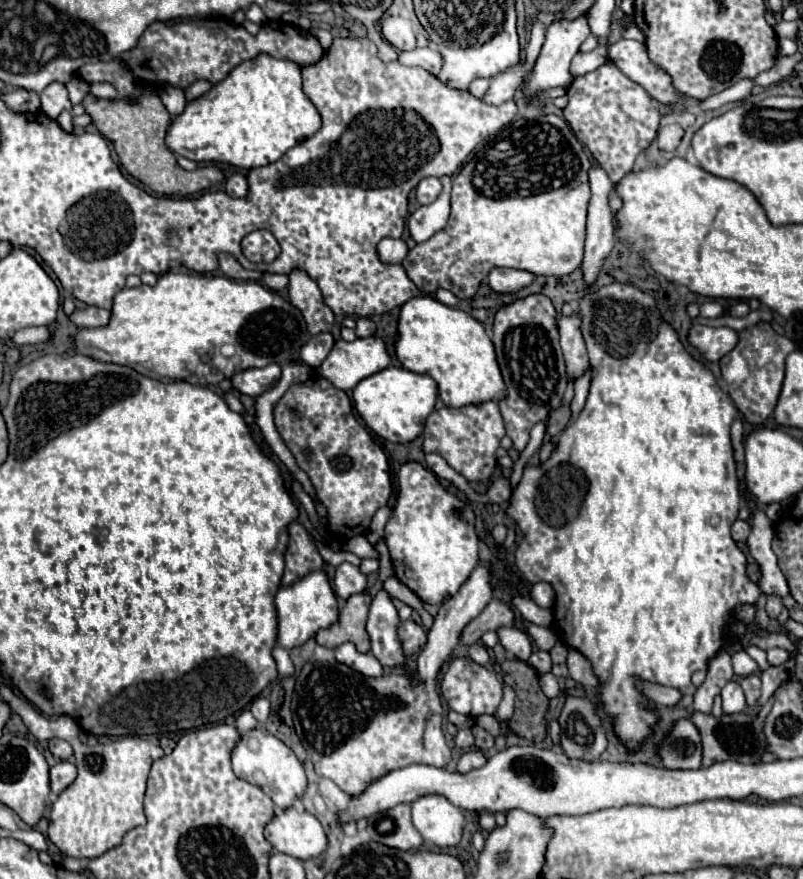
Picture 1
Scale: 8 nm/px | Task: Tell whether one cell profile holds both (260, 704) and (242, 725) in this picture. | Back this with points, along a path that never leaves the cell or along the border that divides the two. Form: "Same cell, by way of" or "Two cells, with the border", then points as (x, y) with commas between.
Two cells, with the border (248, 707), (252, 712), (252, 715), (260, 723), (263, 723)

